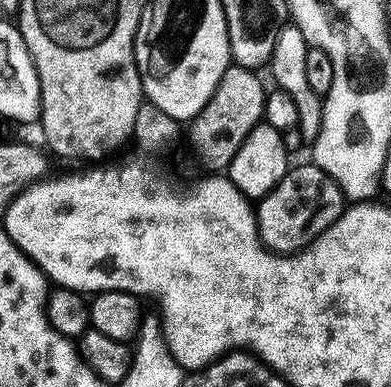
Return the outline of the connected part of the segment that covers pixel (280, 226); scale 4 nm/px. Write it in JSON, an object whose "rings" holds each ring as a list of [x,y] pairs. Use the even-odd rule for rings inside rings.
{"rings":[[[315,162],[293,166],[270,193],[255,204],[256,231],[264,246],[277,253],[304,250],[344,212],[346,196],[340,186]]]}

